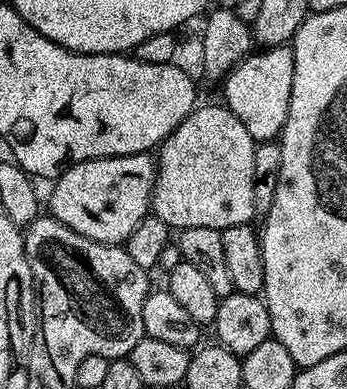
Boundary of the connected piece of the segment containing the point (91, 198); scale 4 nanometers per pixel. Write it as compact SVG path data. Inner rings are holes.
M151 152L78 161L55 178L56 186L46 197L46 209L55 221L86 239L124 245L134 227L149 216L157 176L158 165Z

